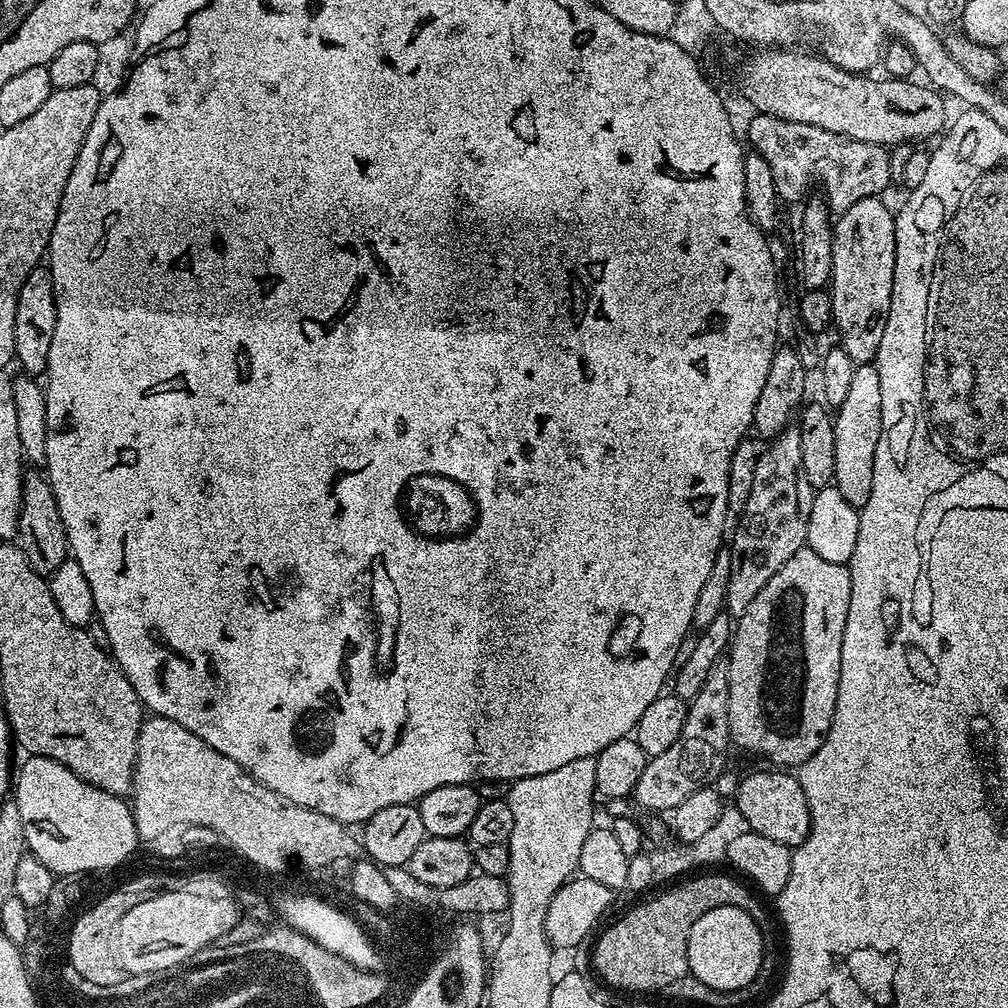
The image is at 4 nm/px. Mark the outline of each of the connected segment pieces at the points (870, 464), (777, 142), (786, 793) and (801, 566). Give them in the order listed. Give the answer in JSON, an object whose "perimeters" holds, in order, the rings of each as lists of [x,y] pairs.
{"perimeters":[[[[875,363],[857,364],[850,390],[842,406],[835,409],[834,419],[834,487],[850,506],[861,509],[870,502],[870,489],[874,486],[874,454],[878,438],[882,438],[882,386]]],[[[758,114],[750,124],[746,140],[751,151],[766,158],[770,174],[774,174],[776,194],[784,202],[803,201],[809,195],[808,187],[812,180],[817,180],[824,187],[822,195],[829,209],[839,214],[850,210],[854,202],[862,202],[862,198],[880,196],[883,188],[893,183],[890,178],[889,149],[883,144],[858,142],[818,126],[786,122],[782,118],[763,114]]],[[[768,770],[772,772],[752,772],[741,779],[734,797],[736,808],[753,832],[762,838],[774,838],[788,848],[797,848],[810,830],[810,810],[802,794],[802,786],[795,775],[788,770]]],[[[807,546],[800,548],[762,590],[758,590],[758,598],[746,606],[746,610],[735,621],[732,634],[732,643],[726,652],[728,661],[728,673],[730,674],[730,734],[732,744],[740,747],[744,752],[753,752],[756,756],[761,756],[764,760],[769,760],[772,766],[799,766],[805,764],[811,756],[822,746],[824,736],[830,730],[832,719],[836,713],[836,703],[838,702],[838,678],[842,670],[842,646],[844,645],[844,631],[846,630],[846,618],[850,614],[850,590],[852,589],[852,579],[848,573],[847,564],[838,562],[826,562],[826,558],[821,558],[819,554],[814,554],[814,550]]]]}

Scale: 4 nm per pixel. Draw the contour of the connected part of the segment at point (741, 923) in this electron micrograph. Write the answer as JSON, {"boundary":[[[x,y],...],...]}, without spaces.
{"boundary":[[[722,906],[702,914],[690,930],[688,970],[706,986],[719,992],[733,992],[754,981],[762,966],[766,938],[750,914],[734,906]]]}

